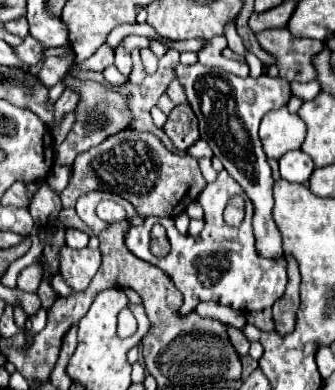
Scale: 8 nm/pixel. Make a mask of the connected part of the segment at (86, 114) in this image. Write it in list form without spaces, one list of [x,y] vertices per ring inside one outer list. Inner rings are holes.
[[[69,76],[65,86],[79,96],[79,102],[77,102],[77,110],[75,110],[77,112],[75,124],[73,124],[71,132],[67,134],[67,140],[63,140],[63,144],[57,146],[55,164],[59,164],[59,166],[69,166],[77,154],[89,150],[91,146],[101,144],[105,138],[113,136],[121,130],[131,128],[131,118],[133,118],[127,100],[113,88],[107,88],[93,80],[79,80],[75,76]]]

